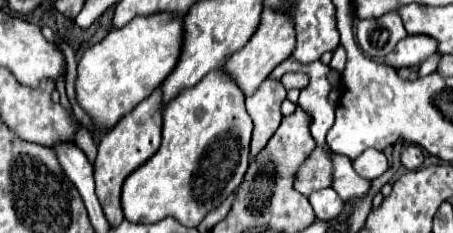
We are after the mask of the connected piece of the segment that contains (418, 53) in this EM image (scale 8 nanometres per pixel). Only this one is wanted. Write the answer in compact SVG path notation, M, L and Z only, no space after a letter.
M406 37L398 41L396 49L392 51L392 61L384 59L384 65L392 69L402 69L402 67L418 67L426 57L436 55L436 45L430 41L430 37Z

